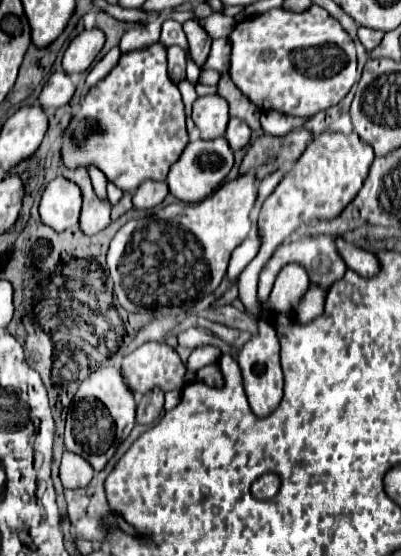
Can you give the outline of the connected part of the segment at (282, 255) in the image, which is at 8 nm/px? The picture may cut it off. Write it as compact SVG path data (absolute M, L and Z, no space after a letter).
M319 235L319 237L303 237L303 239L293 241L293 243L289 243L289 245L281 245L281 247L273 253L273 257L267 261L267 265L263 267L263 271L261 271L261 277L259 277L259 301L261 301L261 303L267 301L267 297L269 297L269 293L271 293L271 287L273 287L273 283L275 283L275 277L277 277L279 271L281 271L285 265L289 265L289 263L299 263L301 267L305 267L311 283L319 285L321 289L329 289L329 287L331 287L335 281L339 281L339 279L345 275L345 271L347 271L347 265L345 265L345 261L343 261L343 257L339 255L333 237L323 237L323 235Z

